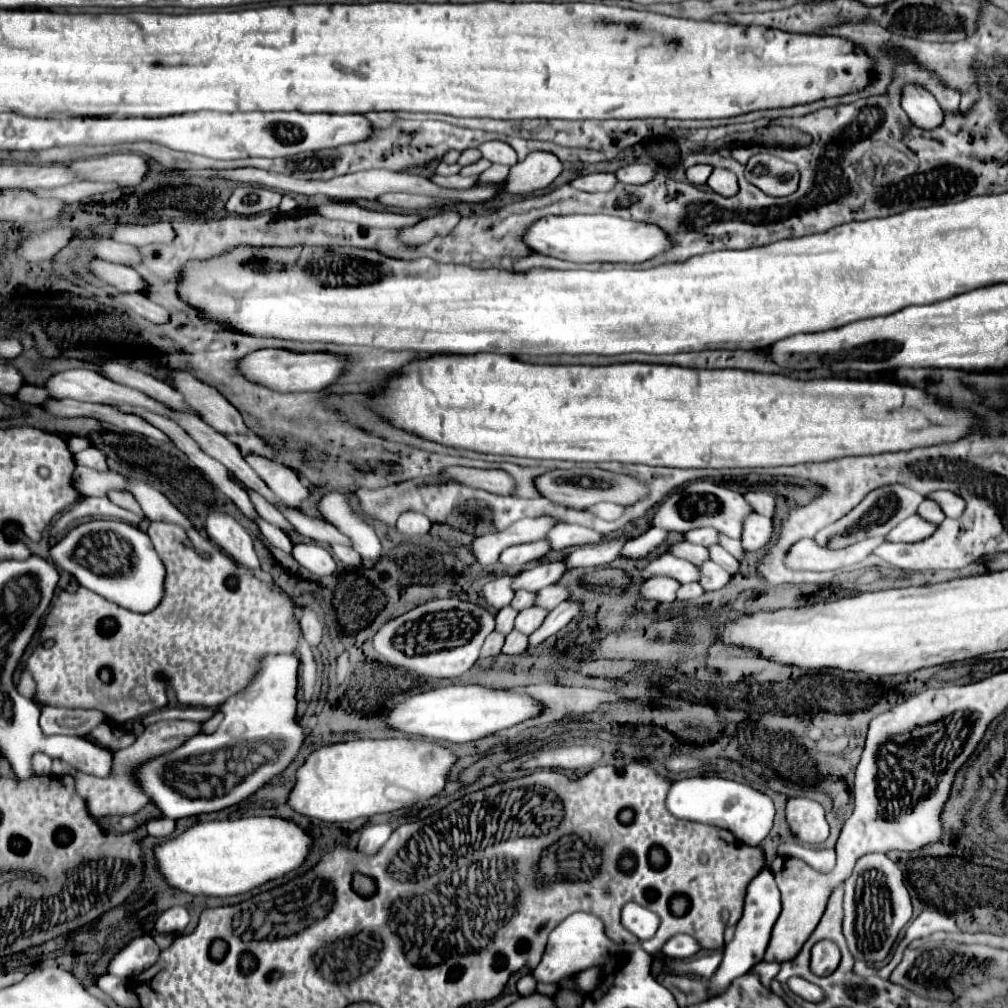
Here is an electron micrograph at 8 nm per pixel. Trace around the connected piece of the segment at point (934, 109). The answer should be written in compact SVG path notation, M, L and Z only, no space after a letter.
M918 86L904 88L902 108L910 116L910 120L924 130L934 130L944 120L944 110L936 102L936 98L928 90L922 90Z

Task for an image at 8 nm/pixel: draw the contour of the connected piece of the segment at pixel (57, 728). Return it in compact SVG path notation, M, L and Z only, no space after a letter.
M46 706L40 716L40 728L46 736L64 732L74 736L84 736L94 730L104 720L100 710L72 710L72 708L54 708Z

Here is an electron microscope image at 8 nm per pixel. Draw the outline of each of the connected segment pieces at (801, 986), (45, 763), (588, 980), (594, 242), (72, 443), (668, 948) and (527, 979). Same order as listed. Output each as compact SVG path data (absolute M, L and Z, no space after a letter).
M790 978L788 988L794 994L798 994L800 998L808 1000L808 1002L820 1002L824 998L824 992L820 988L816 988L814 984L810 984L808 980L804 980L804 978Z
M36 752L32 756L32 768L36 774L50 774L50 768L52 768L52 758L48 758L46 754L42 752Z
M588 968L588 970L578 972L574 978L576 978L576 986L580 986L580 990L588 990L588 994L590 994L600 984L600 970L598 968Z
M572 214L572 216L546 216L534 222L524 242L536 250L538 254L554 256L570 262L628 262L640 264L652 260L654 256L668 252L672 248L672 240L666 230L656 224L624 220L606 214Z
M68 434L66 444L68 444L70 452L72 452L72 454L76 454L76 452L80 452L80 450L88 448L88 446L90 446L90 440L88 440L88 438L82 438L82 436L78 436L78 434Z
M676 934L672 936L664 946L662 952L670 958L690 958L700 950L700 942L696 938L692 938L690 934Z
M532 974L522 976L522 978L518 980L518 992L520 992L520 996L526 996L526 994L530 994L530 992L536 992L536 980L534 980Z

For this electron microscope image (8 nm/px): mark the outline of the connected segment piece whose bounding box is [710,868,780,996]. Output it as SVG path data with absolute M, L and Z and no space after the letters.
M764 868L748 886L744 914L742 914L742 918L736 926L734 940L730 944L726 944L724 960L722 960L718 972L710 978L710 996L716 996L718 992L724 992L734 978L746 974L754 964L758 964L762 960L762 956L766 952L766 946L768 946L768 940L770 940L772 926L774 926L778 914L780 914L780 892L778 892L778 886L774 882L772 872L768 868Z

